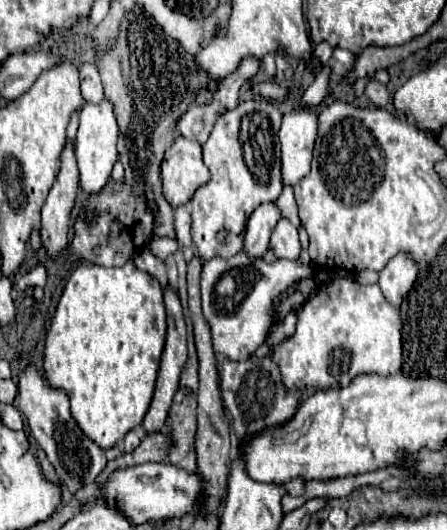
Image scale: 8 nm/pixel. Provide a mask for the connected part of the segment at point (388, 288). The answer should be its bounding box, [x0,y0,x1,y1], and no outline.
[378,253,420,305]

